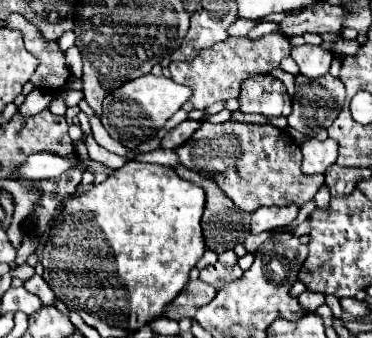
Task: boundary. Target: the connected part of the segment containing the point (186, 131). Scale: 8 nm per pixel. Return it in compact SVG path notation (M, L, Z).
M191 119L183 121L181 125L177 125L175 129L171 129L171 131L161 139L161 147L163 147L163 149L175 149L175 147L183 145L183 143L195 133L197 127L199 127L199 121L191 121Z

